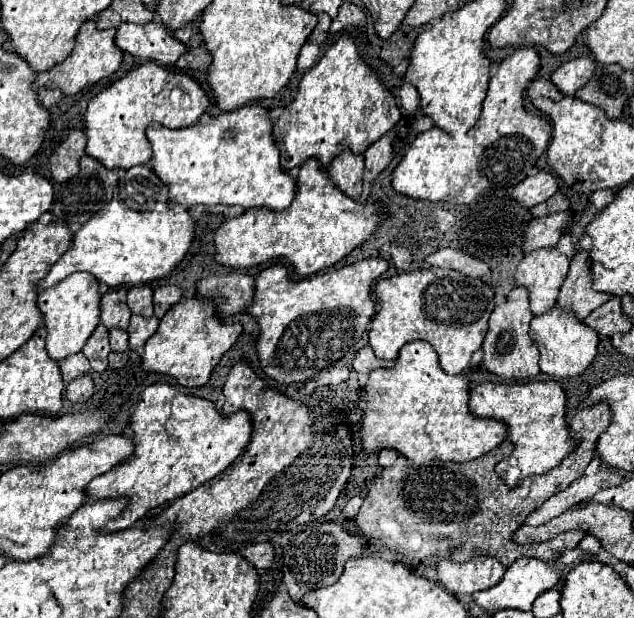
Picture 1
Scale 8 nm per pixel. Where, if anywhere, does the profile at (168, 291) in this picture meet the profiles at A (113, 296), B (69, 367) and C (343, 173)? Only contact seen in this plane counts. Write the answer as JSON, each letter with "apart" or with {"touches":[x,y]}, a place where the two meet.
{"A":"apart","B":"apart","C":"apart"}

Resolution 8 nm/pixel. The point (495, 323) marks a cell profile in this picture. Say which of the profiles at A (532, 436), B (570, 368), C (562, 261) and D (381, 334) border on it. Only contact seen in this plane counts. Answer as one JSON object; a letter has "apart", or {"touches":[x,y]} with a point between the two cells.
{"A":{"touches":[512,381]},"B":{"touches":[535,343]},"C":{"touches":[528,298]},"D":{"touches":[487,327]}}

